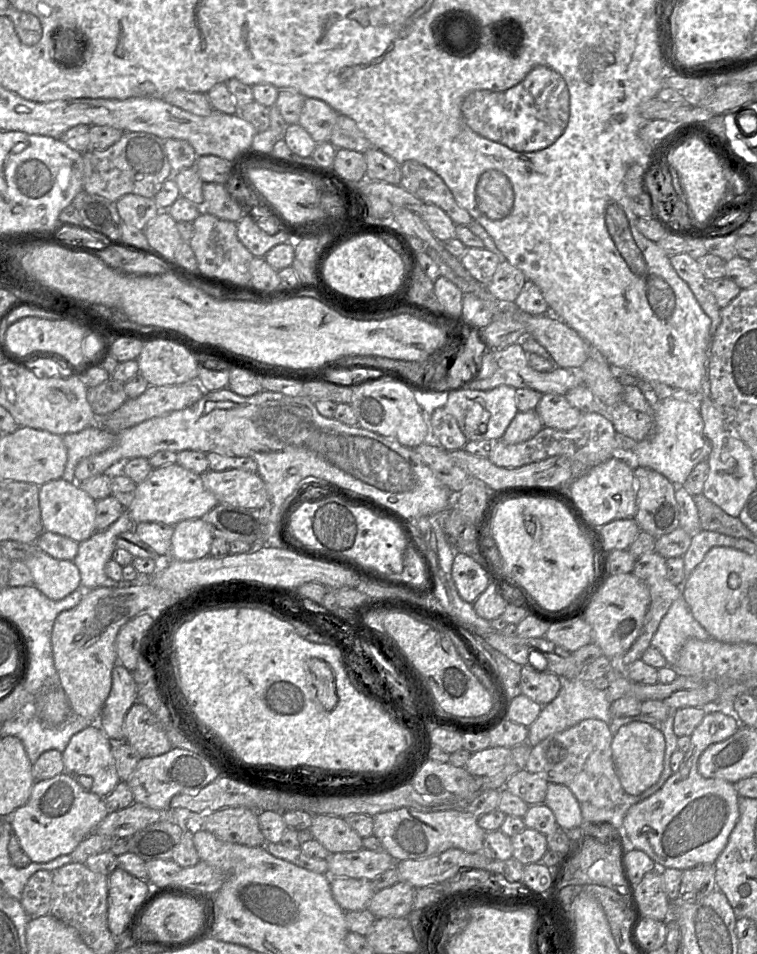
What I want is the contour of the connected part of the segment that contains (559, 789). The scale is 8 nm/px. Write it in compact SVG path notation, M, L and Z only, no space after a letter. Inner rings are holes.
M550 782L544 803L554 813L557 825L564 830L583 825L581 803L567 786Z

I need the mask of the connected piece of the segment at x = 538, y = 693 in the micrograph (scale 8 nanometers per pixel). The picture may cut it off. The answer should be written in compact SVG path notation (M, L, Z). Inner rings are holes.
M530 665L521 669L522 694L542 706L553 701L558 695L563 679L554 673L536 671Z

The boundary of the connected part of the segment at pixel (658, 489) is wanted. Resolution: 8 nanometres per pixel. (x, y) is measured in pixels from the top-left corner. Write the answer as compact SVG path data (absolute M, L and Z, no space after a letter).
M645 467L634 469L637 512L635 520L644 531L659 538L679 527L675 486L662 474Z

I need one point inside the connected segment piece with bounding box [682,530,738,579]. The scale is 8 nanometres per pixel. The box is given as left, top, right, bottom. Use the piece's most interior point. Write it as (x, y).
(702, 541)

